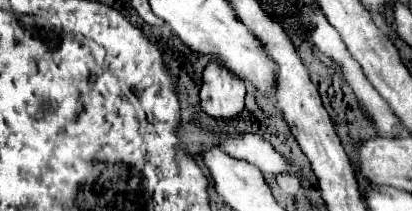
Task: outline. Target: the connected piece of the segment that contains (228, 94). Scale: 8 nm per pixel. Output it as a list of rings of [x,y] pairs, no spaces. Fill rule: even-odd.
[[[211,60],[203,70],[199,100],[201,110],[213,120],[233,120],[245,108],[245,82],[239,82],[239,78],[227,72],[225,66]]]

